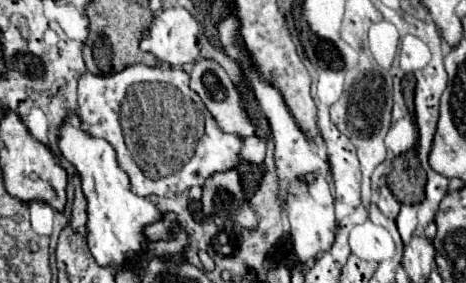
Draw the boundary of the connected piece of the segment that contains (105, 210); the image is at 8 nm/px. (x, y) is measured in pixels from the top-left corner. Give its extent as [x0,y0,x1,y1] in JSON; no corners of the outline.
[59,117,187,267]

